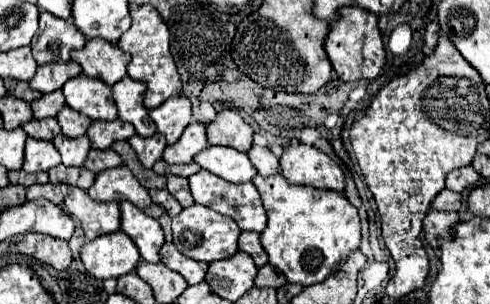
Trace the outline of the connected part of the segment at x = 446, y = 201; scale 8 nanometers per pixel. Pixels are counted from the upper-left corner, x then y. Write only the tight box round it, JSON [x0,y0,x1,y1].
[431,189,461,211]

